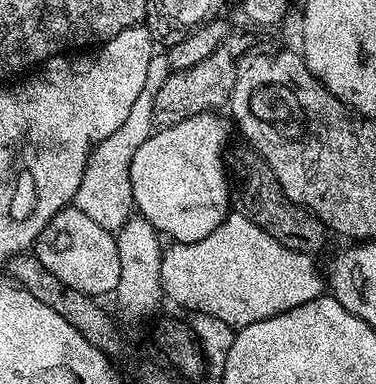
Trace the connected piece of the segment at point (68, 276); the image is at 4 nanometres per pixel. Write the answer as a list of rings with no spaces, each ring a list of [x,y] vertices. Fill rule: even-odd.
[[[75,208],[59,210],[48,221],[46,228],[36,239],[34,253],[38,261],[46,264],[62,284],[70,284],[70,288],[78,288],[78,292],[86,292],[93,296],[109,293],[120,279],[122,264],[118,264],[118,248],[113,231],[102,228],[100,222],[90,220],[86,212]]]

